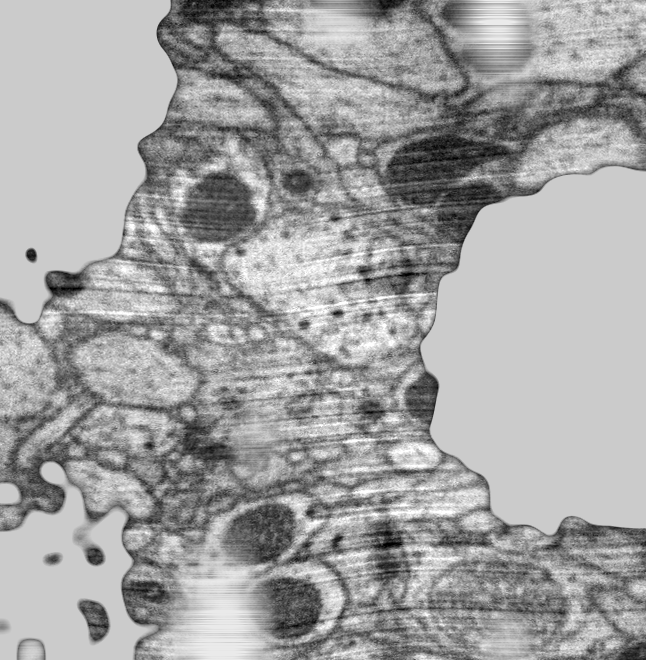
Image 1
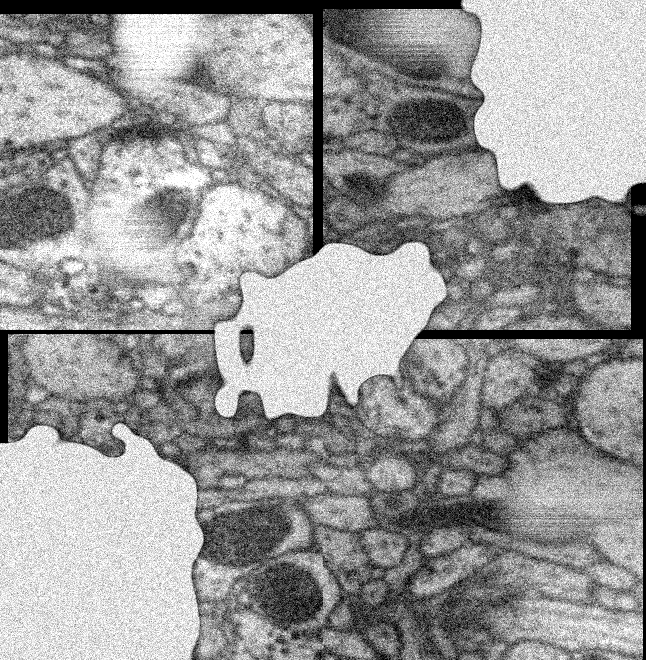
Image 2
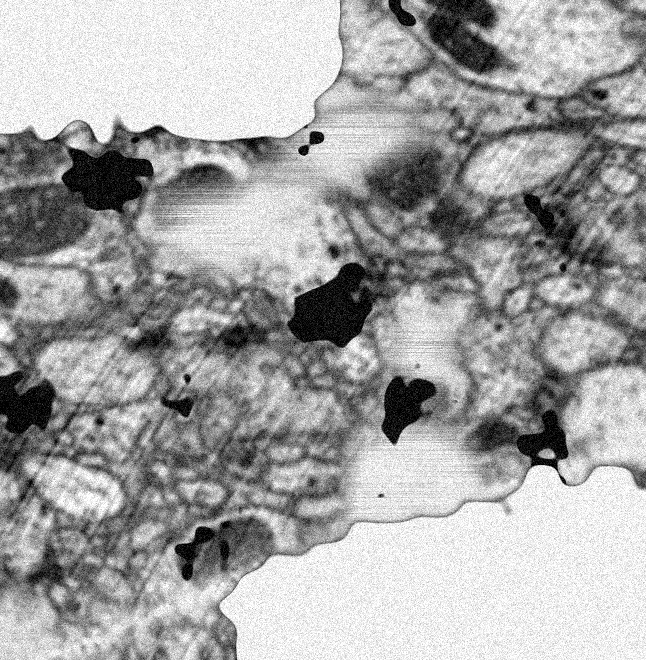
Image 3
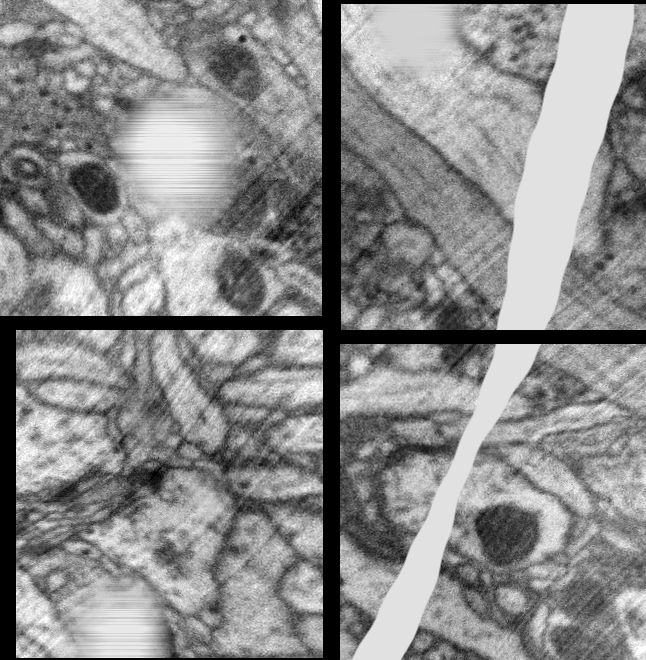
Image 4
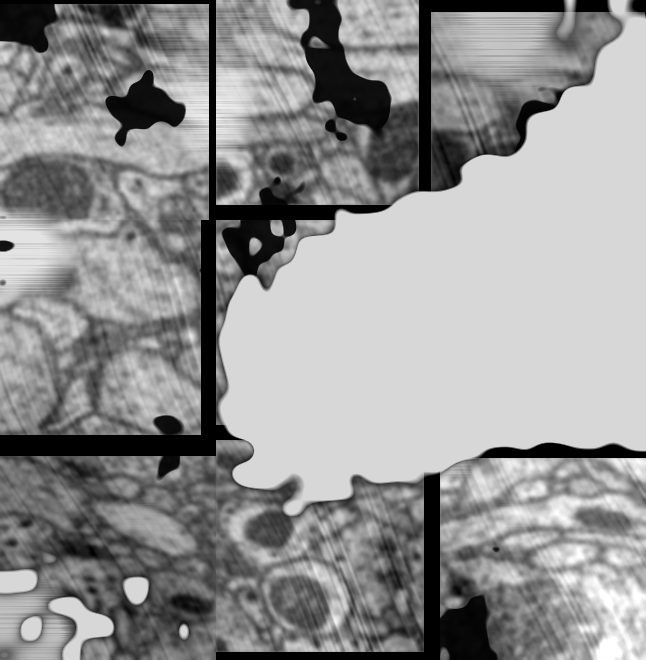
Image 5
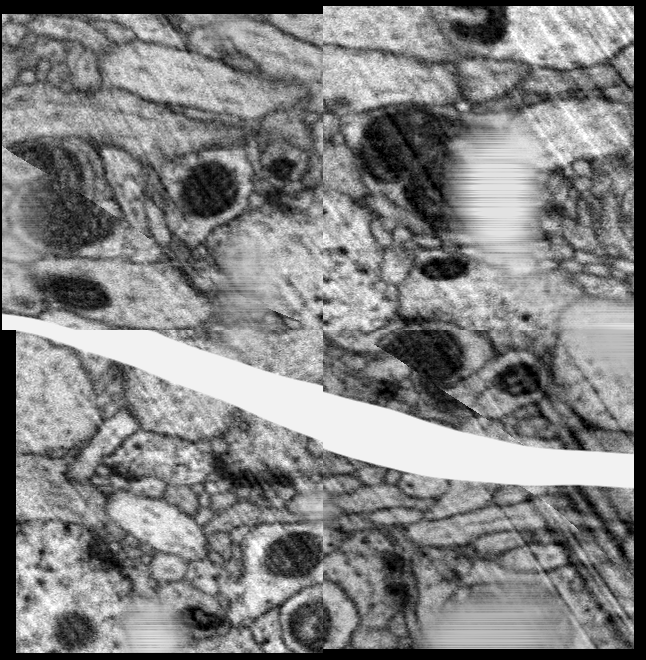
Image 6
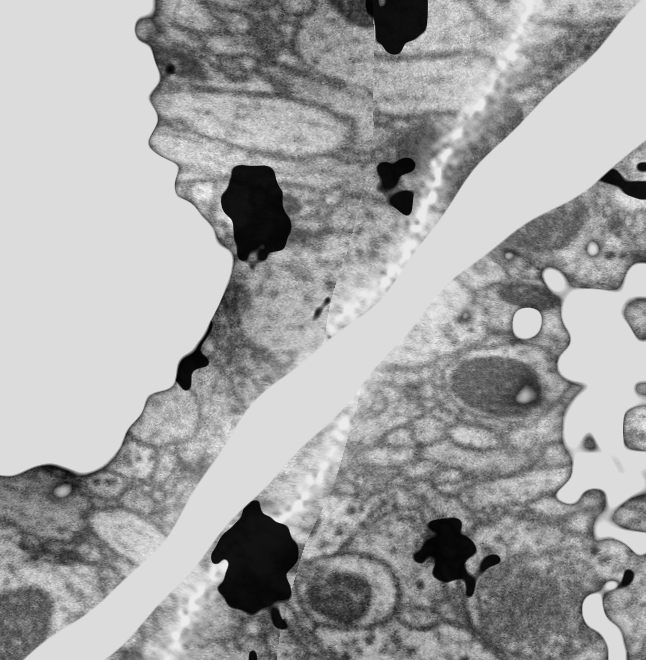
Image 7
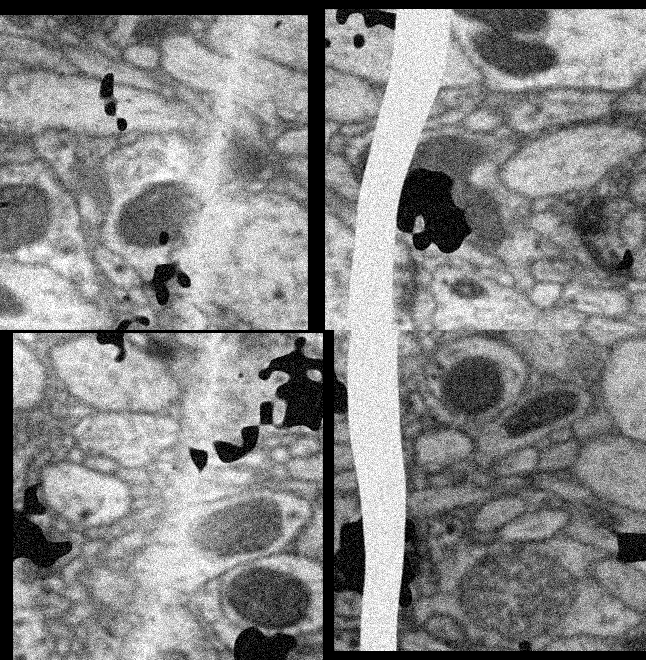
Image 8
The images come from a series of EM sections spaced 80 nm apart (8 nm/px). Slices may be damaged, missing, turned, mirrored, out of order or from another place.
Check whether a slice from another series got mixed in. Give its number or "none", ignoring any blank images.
4

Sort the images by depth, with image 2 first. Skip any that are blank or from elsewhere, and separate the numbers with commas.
2, 3, 8, 1, 6, 5, 7

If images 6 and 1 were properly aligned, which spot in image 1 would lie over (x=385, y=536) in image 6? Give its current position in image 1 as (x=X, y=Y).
(x=381, y=510)

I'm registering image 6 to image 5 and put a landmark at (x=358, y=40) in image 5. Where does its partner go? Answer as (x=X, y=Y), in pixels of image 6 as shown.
(x=359, y=41)

